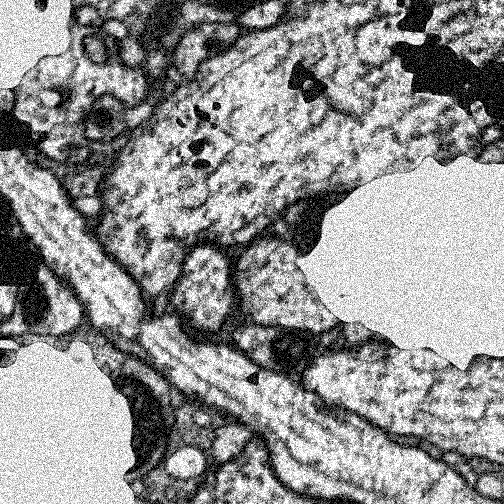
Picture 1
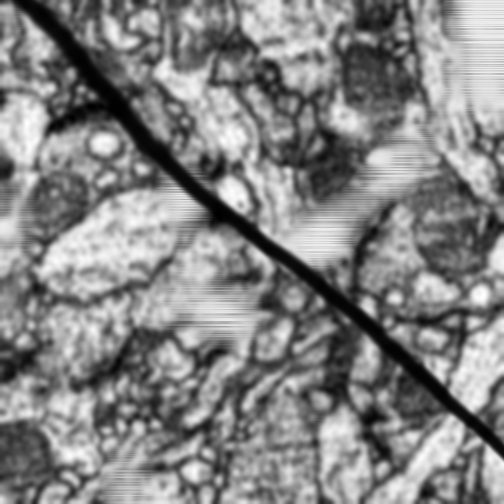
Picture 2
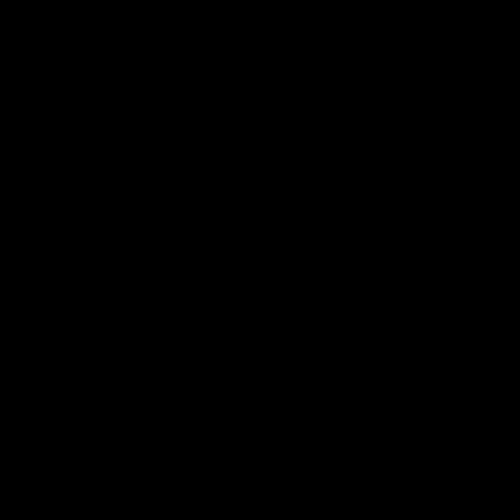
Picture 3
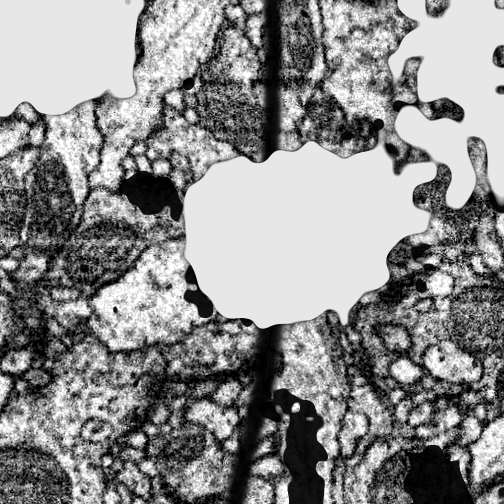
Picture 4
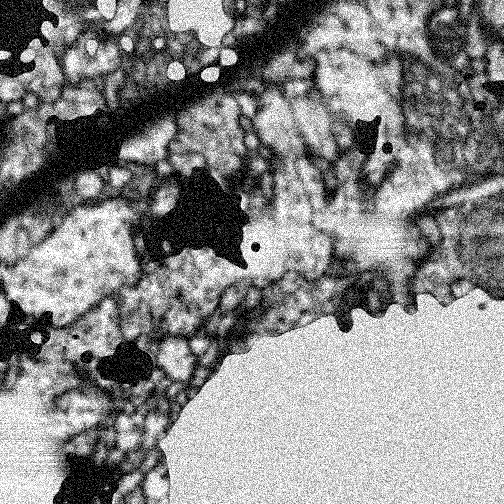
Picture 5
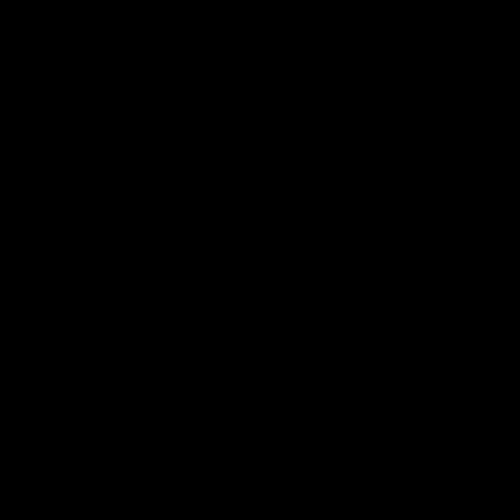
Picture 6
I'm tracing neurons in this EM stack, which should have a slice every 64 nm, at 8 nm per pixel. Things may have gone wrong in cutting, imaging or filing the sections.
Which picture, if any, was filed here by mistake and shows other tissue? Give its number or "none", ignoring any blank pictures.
1

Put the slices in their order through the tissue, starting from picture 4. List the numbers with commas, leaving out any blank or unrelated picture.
4, 2, 5

